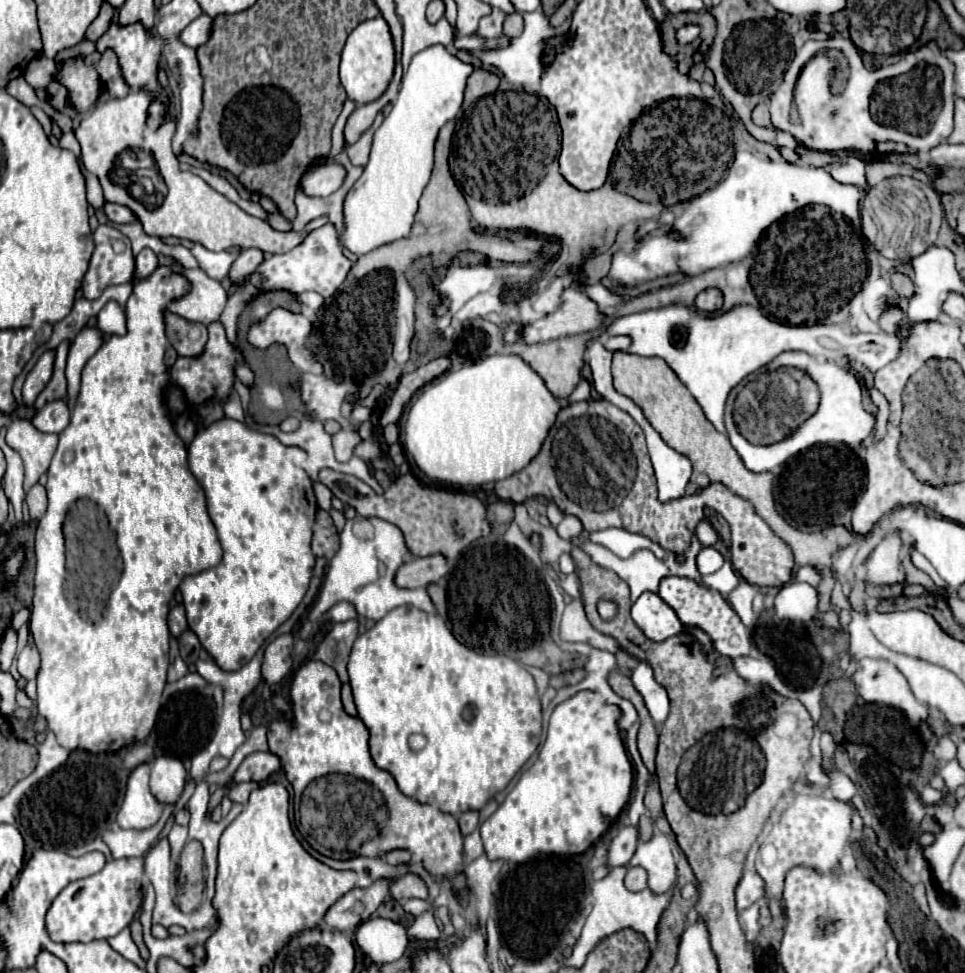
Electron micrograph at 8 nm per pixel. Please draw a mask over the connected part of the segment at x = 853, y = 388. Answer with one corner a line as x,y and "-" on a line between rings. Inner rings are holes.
783,352
771,364
767,364
767,370
777,370
779,366
799,366
799,370
809,372
811,380
819,386
821,402
819,402
815,414
811,418
807,418
807,422
803,422
803,426
799,426
799,430
795,430
795,434
791,434
791,438
783,438
783,442
775,442
775,446
751,446
751,442
747,442
737,430
731,430
729,440
731,440
733,448
737,450
737,454
741,456
743,464
749,470
769,472
769,470
785,464
787,458
791,458
791,456
799,454
801,450
807,450
815,444
829,444
829,446
831,444
849,444
849,446
857,446
873,432
875,416
863,410
863,406
861,406
861,386
849,370
843,370
835,362
817,360
817,358
813,358
805,352

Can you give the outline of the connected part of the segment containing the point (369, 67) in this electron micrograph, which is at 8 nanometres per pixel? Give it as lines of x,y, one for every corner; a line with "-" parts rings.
381,16
361,22
349,34
345,48
341,52
339,76
341,76
341,84
347,92
347,98
351,98
357,106
373,102
387,90
387,86
393,78
393,70
395,70
395,50
393,50
393,38
391,38
387,22

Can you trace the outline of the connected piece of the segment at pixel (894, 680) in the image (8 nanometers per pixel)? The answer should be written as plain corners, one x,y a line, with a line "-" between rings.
863,658
857,664
859,668
857,674
853,676
853,682
863,700
899,708
909,716
915,714
919,714
921,718
927,716
925,714
927,710
915,700
915,696
907,686
907,680
903,678
903,674
899,674
899,670
891,662

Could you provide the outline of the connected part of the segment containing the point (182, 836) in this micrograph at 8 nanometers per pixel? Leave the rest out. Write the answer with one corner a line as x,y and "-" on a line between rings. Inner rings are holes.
173,824
171,832
169,832
169,842
171,842
171,860
175,864
179,861
179,850
183,848
183,844
188,837
188,828
186,826
180,826
179,824

